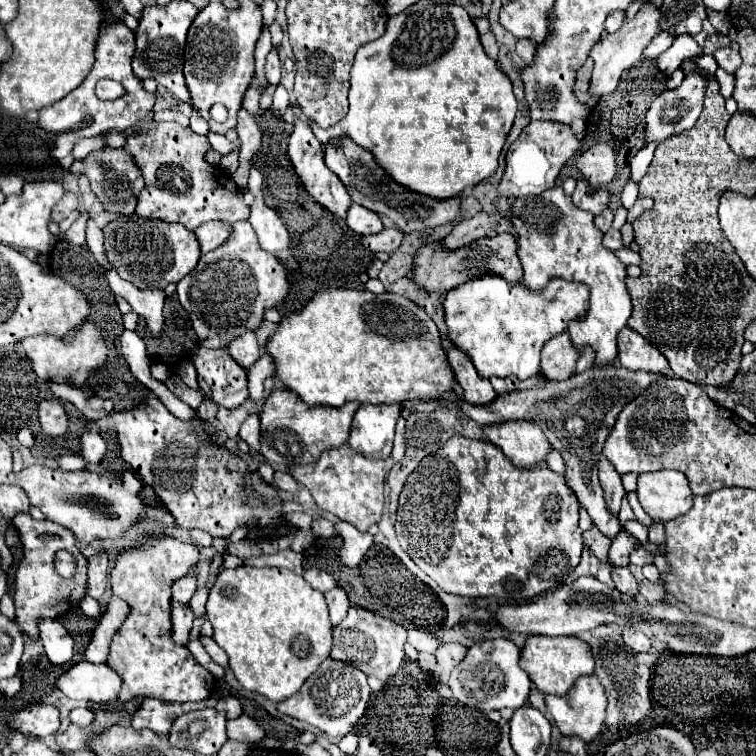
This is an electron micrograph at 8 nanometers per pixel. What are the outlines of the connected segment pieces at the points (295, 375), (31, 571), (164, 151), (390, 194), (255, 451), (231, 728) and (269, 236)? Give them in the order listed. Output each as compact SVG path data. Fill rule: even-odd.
M355 289L321 291L305 309L285 317L279 323L267 345L267 353L277 365L277 379L287 389L297 391L307 405L341 407L349 401L371 405L431 401L445 399L445 395L457 385L433 319L411 299L393 293L375 295L371 291Z
M17 513L13 519L13 525L19 531L23 551L25 551L25 557L19 563L17 577L15 577L15 587L17 587L15 591L17 617L15 619L29 637L37 639L37 623L41 619L55 619L71 607L71 597L69 601L59 601L59 577L61 575L55 569L55 553L61 549L69 551L77 561L77 569L87 569L87 559L81 555L79 547L75 545L75 535L57 523L35 521L27 513Z
M147 121L127 137L123 147L145 179L145 187L135 209L137 215L167 223L181 223L191 231L195 231L201 223L215 219L233 225L249 217L249 207L243 203L243 195L231 175L205 161L205 153L211 149L207 137L197 135L179 123Z
M341 137L339 143L329 143L325 149L325 163L329 169L343 181L345 189L349 191L351 199L365 207L375 211L377 215L389 217L401 231L425 231L427 227L437 227L453 221L459 215L459 197L437 201L419 193L413 193L401 185L397 185L381 167L377 167L373 155L353 143L349 137Z
M251 414L241 425L239 435L249 447L249 454L256 457L260 453L261 428L258 414Z
M241 715L233 721L227 721L227 737L243 743L259 743L265 739L265 731L247 715Z
M252 168L249 175L248 186L255 195L255 201L251 205L251 217L249 223L253 225L253 229L257 231L259 243L265 251L269 251L271 255L275 255L277 259L281 259L287 269L291 271L291 279L299 281L297 275L297 267L293 267L293 253L291 253L291 239L289 239L289 231L285 227L285 223L281 221L279 213L275 209L271 209L265 199L261 186L263 183L263 175L261 172Z

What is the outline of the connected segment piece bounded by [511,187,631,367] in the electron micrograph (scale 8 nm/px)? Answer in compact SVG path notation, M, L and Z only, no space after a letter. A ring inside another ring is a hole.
M553 187L541 195L513 199L511 225L515 227L519 261L523 265L523 281L527 287L541 291L553 277L583 281L589 285L589 313L585 319L571 321L567 331L577 349L583 349L585 345L595 349L595 367L613 363L617 355L617 333L627 325L631 315L631 297L625 287L625 265L613 251L603 247L603 233L595 227L593 215L575 207L571 195L565 195L561 187Z

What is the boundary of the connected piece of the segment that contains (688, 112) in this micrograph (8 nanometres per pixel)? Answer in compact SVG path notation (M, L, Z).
M691 71L685 75L685 81L671 91L663 91L649 107L647 111L647 141L665 141L669 135L677 135L681 131L687 131L695 125L701 109L703 109L703 97L705 97L707 77L699 71Z

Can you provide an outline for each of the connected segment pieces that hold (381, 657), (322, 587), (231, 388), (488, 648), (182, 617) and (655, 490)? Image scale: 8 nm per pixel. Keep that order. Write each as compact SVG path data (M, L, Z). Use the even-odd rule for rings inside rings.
M349 607L349 613L343 619L343 623L337 625L337 629L333 629L331 657L355 665L365 675L375 675L387 681L397 673L401 663L405 661L405 651L403 651L405 641L407 641L407 631L399 623L385 619L381 615L373 615L371 611L363 611L361 607Z
M317 567L307 569L307 571L303 573L303 579L305 579L313 589L317 589L317 591L321 591L321 593L327 593L327 591L331 591L331 589L335 587L335 579L333 579L327 571L321 571L321 569L317 569Z
M199 347L199 351L193 355L193 365L197 367L197 381L199 381L199 389L217 405L227 407L227 409L235 409L239 407L247 397L247 371L225 351L225 349L205 349Z
M491 639L483 643L475 643L467 649L465 659L451 671L449 687L457 701L463 705L481 709L481 711L501 711L505 707L519 709L525 705L531 689L529 675L519 667L519 649L509 639ZM501 657L501 675L493 675L489 669L489 659Z
M173 601L173 641L179 645L187 645L191 629L193 629L191 607Z
M673 469L641 473L637 481L637 497L645 513L663 523L687 513L693 505L693 493L685 475Z

